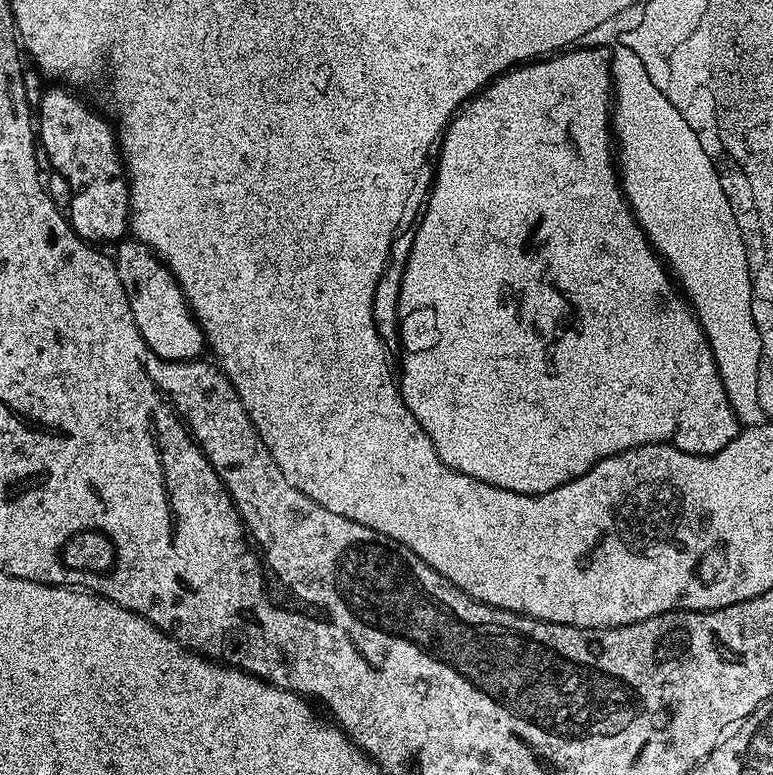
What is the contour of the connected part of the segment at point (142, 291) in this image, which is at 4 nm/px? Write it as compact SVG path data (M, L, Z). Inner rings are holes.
M135 238L125 239L120 246L114 252L118 278L122 278L134 322L146 346L150 346L150 350L154 350L154 354L158 354L163 360L197 359L203 353L200 351L205 351L206 348L204 332L189 308L187 298L182 294L180 283L171 270L156 257L156 253L151 252L144 244L139 244Z

